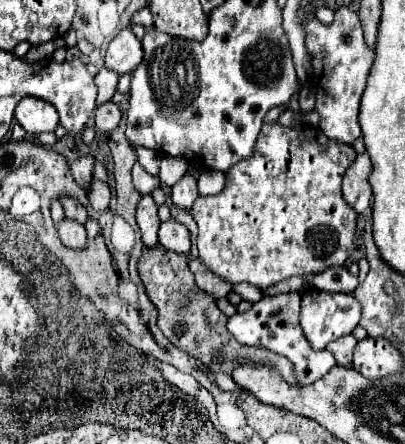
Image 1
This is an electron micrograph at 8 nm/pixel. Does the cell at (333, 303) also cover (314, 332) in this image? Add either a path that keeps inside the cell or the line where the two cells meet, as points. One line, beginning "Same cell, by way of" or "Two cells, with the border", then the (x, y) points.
Same cell, by way of (320, 321)

